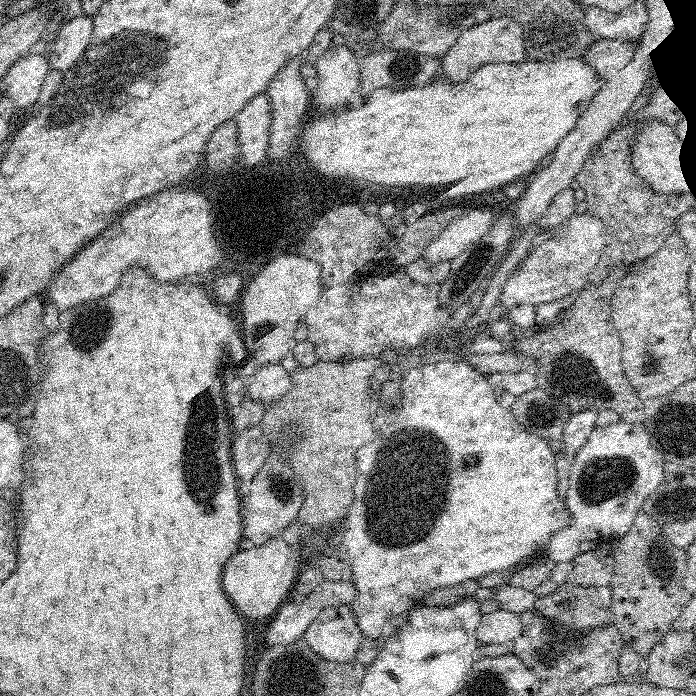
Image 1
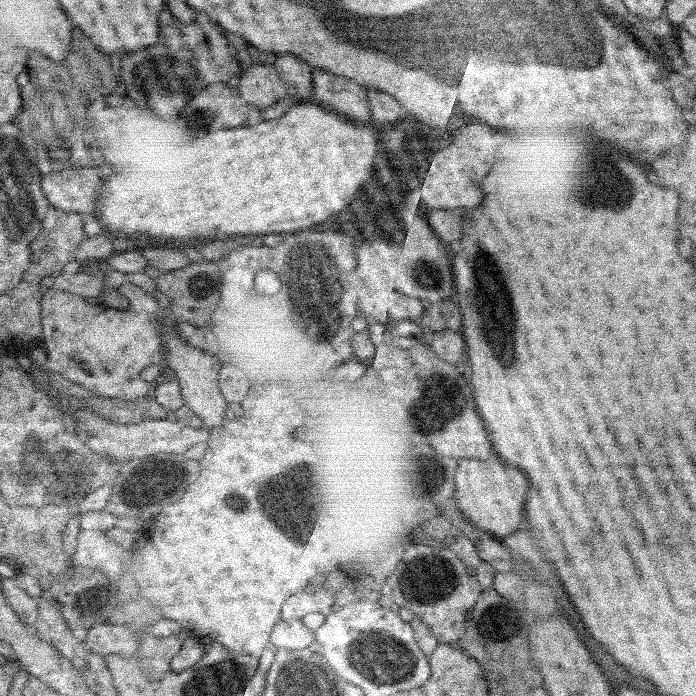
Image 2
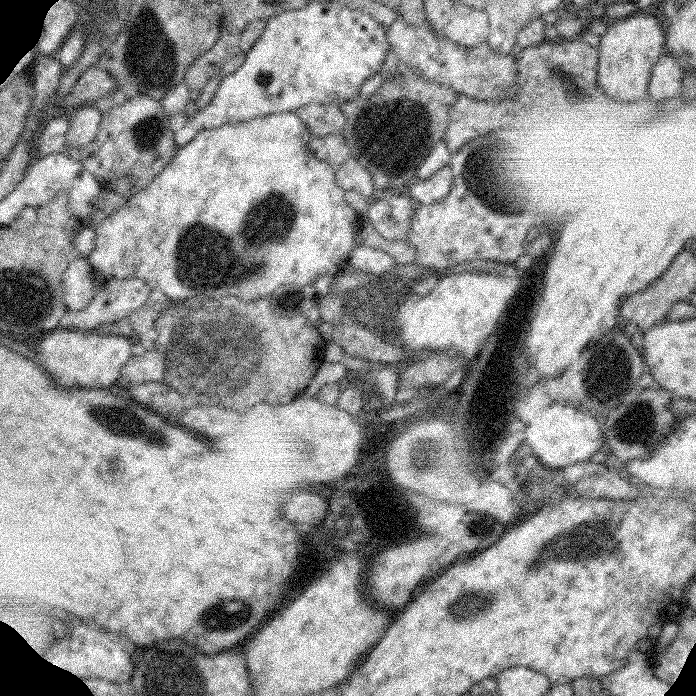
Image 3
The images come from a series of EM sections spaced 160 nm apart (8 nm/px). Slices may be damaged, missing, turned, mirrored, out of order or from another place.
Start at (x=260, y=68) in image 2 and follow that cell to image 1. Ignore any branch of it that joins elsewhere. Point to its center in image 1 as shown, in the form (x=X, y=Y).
(x=337, y=74)

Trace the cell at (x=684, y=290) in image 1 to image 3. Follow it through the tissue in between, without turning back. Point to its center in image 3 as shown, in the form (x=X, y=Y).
(x=476, y=73)

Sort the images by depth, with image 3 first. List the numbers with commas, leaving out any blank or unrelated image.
3, 1, 2

